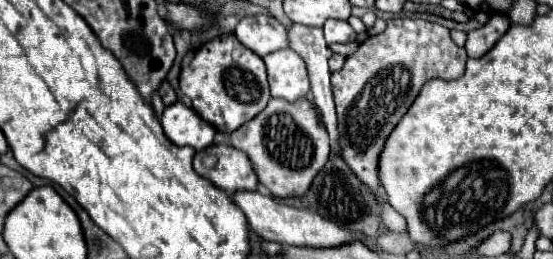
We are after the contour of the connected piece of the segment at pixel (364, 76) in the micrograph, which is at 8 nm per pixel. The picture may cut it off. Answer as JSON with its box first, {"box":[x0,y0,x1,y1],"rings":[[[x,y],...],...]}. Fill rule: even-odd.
{"box":[332,18,466,234],"rings":[[[392,18],[382,34],[368,36],[368,40],[346,58],[342,70],[332,72],[342,158],[382,204],[382,222],[392,232],[404,234],[408,228],[406,220],[378,194],[378,154],[382,144],[406,114],[420,88],[432,78],[460,78],[464,74],[466,60],[466,50],[452,42],[448,28],[420,18]]]}

